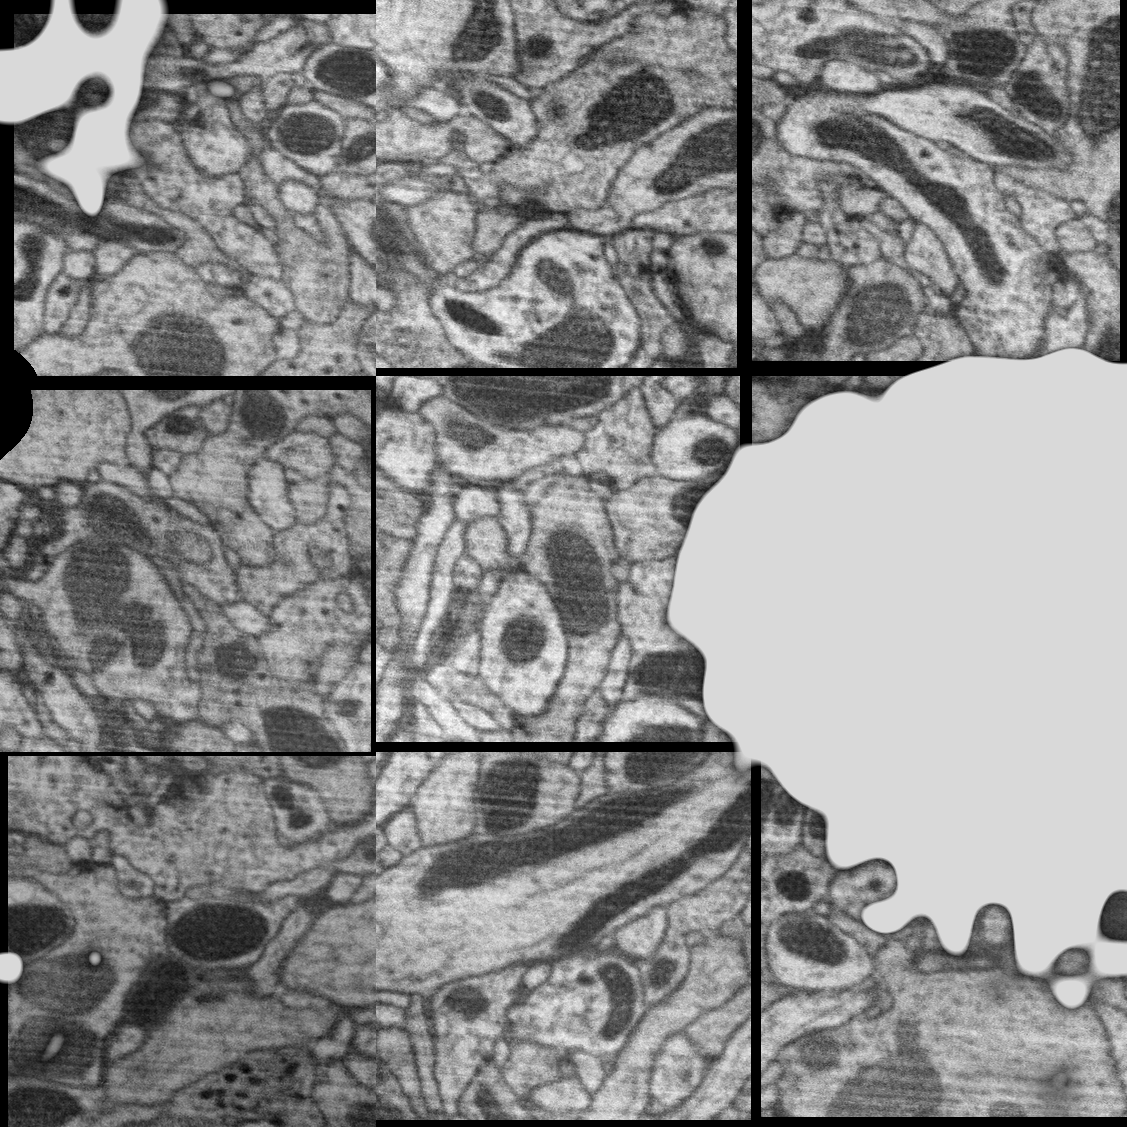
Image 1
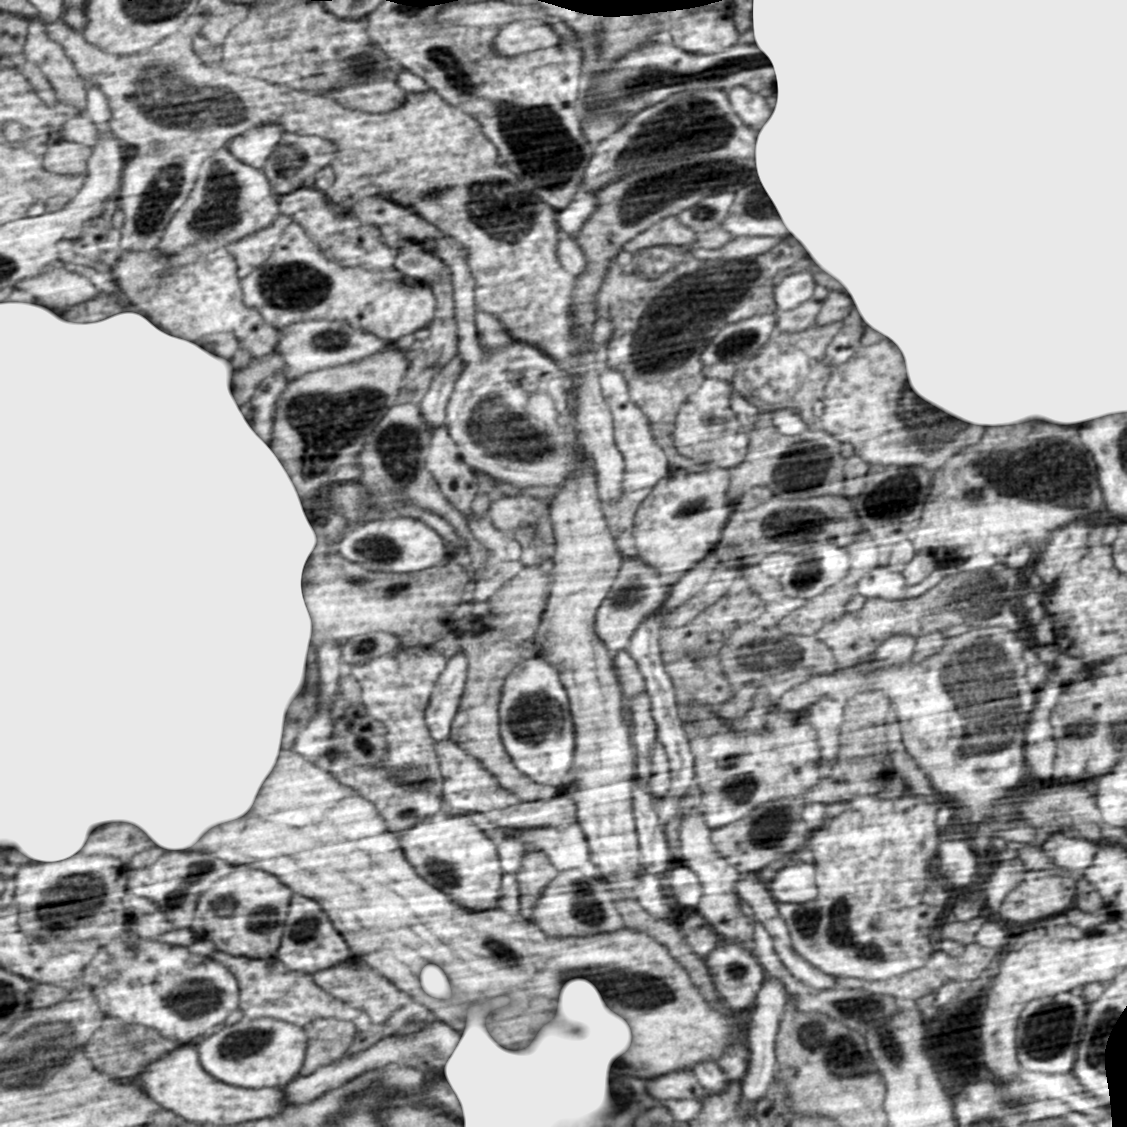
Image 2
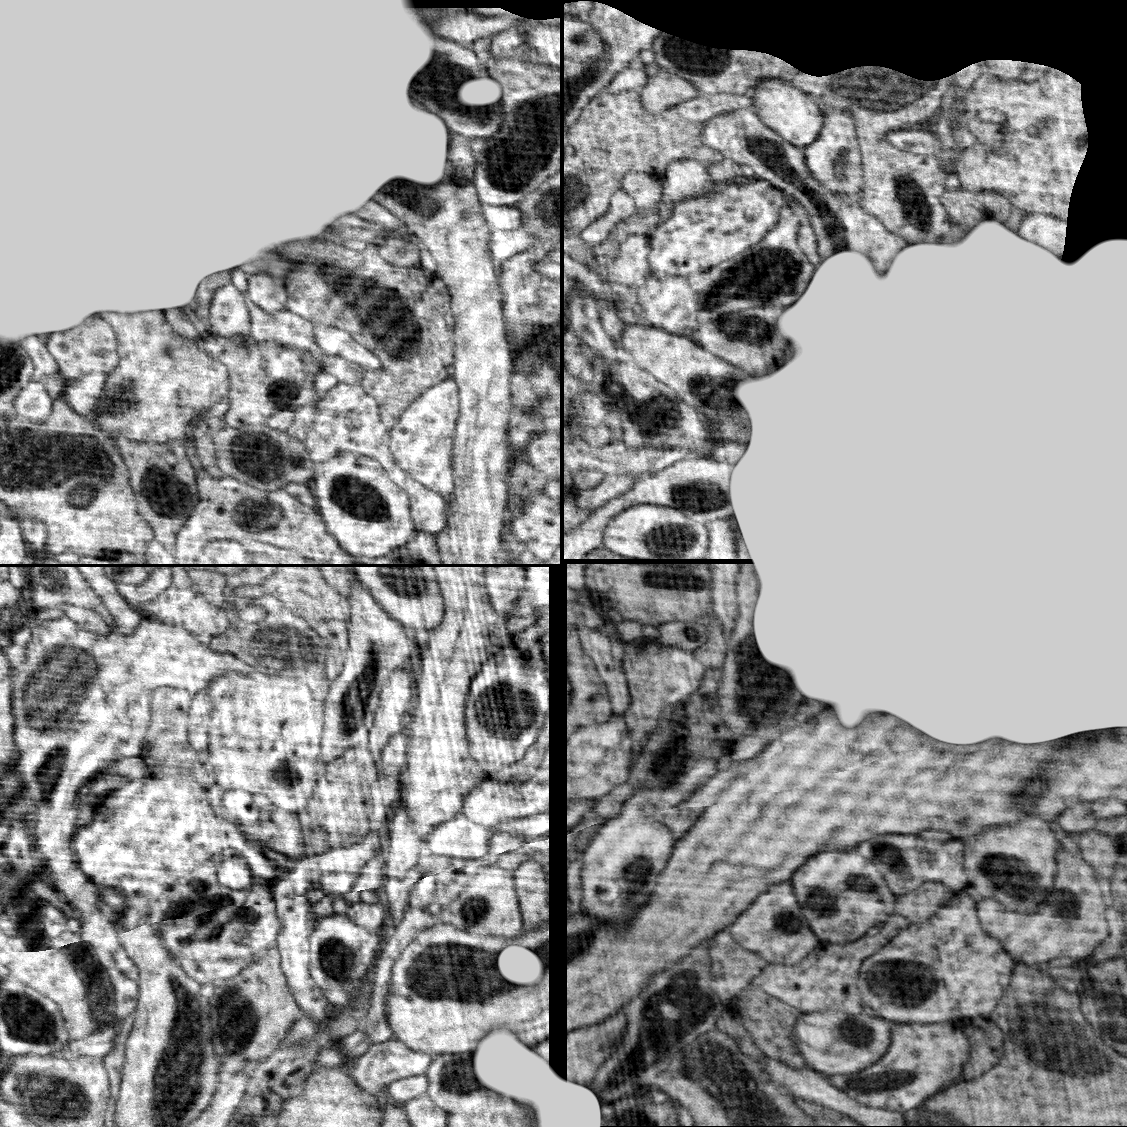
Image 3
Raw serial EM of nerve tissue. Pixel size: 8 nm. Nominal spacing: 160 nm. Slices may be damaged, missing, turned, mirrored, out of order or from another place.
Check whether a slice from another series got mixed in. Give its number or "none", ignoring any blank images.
none

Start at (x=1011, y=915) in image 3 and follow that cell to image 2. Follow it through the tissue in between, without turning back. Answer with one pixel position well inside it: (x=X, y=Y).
(x=18, y=953)

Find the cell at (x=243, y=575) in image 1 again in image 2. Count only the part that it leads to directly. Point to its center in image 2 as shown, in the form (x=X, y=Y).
(x=757, y=656)

